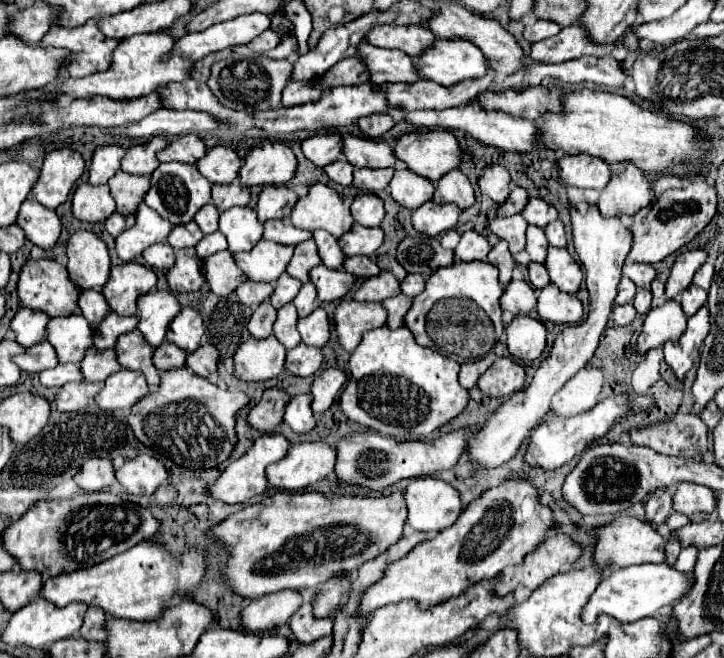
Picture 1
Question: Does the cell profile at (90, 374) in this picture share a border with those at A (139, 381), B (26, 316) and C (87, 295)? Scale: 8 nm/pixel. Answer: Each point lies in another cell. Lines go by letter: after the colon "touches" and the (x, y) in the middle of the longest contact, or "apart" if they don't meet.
A: touches (111, 374)
B: apart
C: apart

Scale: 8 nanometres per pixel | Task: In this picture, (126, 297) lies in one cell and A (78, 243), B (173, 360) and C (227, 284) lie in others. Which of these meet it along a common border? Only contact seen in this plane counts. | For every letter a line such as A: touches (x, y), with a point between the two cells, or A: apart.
A: touches (107, 280)
B: apart
C: apart

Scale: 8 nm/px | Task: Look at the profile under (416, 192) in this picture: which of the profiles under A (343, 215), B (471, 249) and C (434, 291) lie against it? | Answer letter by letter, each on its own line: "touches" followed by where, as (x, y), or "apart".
A: apart
B: apart
C: apart

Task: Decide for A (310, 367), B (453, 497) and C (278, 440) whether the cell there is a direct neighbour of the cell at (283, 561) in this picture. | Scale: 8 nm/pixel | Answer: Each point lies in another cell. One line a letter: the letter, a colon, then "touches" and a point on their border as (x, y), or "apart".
A: apart
B: touches (406, 507)
C: touches (253, 500)

